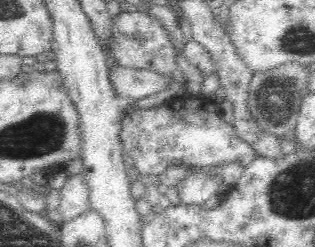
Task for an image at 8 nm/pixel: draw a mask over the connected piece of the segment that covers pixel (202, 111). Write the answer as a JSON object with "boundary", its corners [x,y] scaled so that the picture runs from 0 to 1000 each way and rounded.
{"boundary":[[[587,377],[460,441],[416,417],[410,409],[394,441],[390,591],[457,725],[476,704],[508,709],[530,676],[571,660],[686,668],[759,652],[784,668],[813,632],[810,603],[756,547],[746,510],[705,482],[705,437],[683,397],[613,393]]]}

